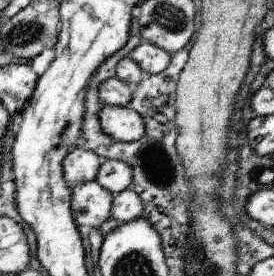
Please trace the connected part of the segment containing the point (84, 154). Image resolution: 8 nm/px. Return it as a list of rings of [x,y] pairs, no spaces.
[[[76,147],[62,160],[66,183],[73,188],[78,184],[94,180],[104,160],[106,158],[100,157],[94,150]]]

